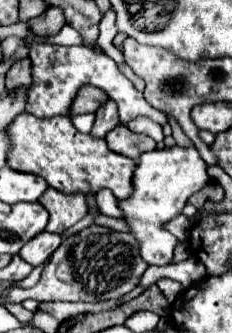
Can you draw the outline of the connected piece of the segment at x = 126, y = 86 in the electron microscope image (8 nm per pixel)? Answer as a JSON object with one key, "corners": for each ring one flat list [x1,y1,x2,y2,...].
{"corners":[[34,42,30,46,30,62,32,86,26,100,26,112,36,118,68,116,78,90,82,86,96,86,116,102,122,124,130,122,134,116,150,116,152,120,158,120,158,124,166,122,166,116,144,100,142,92,132,86,132,82,118,70,118,64,104,52,96,52,88,46,56,46,48,42]]}

